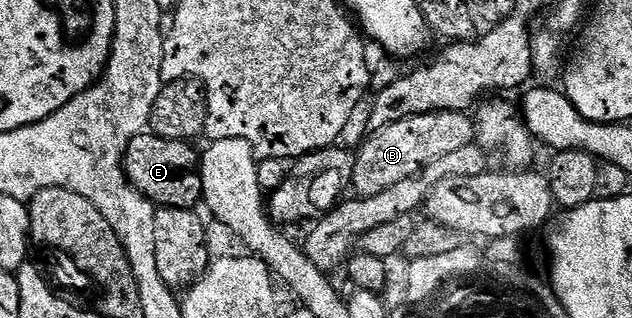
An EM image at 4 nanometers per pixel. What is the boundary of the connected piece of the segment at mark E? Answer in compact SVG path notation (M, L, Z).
M151 131L139 133L128 145L128 152L124 154L124 172L128 174L128 182L139 193L157 207L180 208L195 210L203 202L204 188L200 174L201 154L196 153L197 146L186 141L175 141L159 137Z

